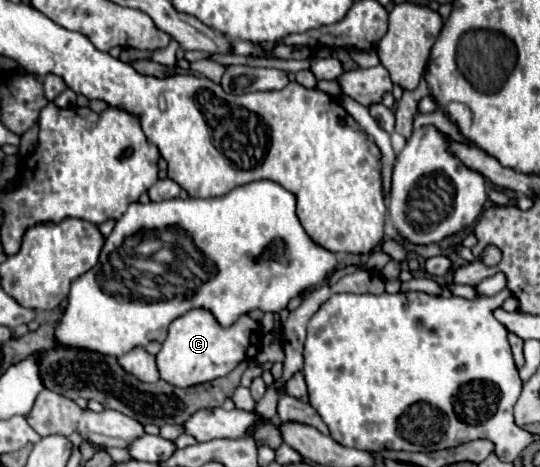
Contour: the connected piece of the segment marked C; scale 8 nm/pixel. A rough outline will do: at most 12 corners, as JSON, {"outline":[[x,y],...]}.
{"outline":[[197,308],[155,356],[177,388],[229,374],[259,352],[261,324],[223,328]]}

